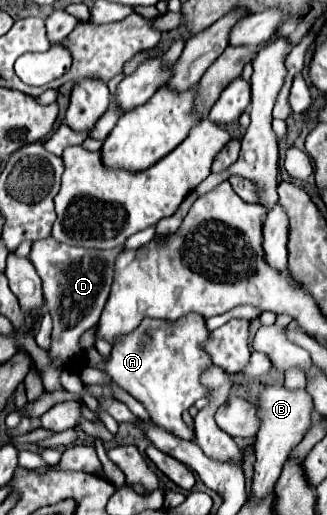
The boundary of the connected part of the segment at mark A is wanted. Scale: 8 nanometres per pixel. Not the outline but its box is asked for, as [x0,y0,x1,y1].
[84,315,214,439]

